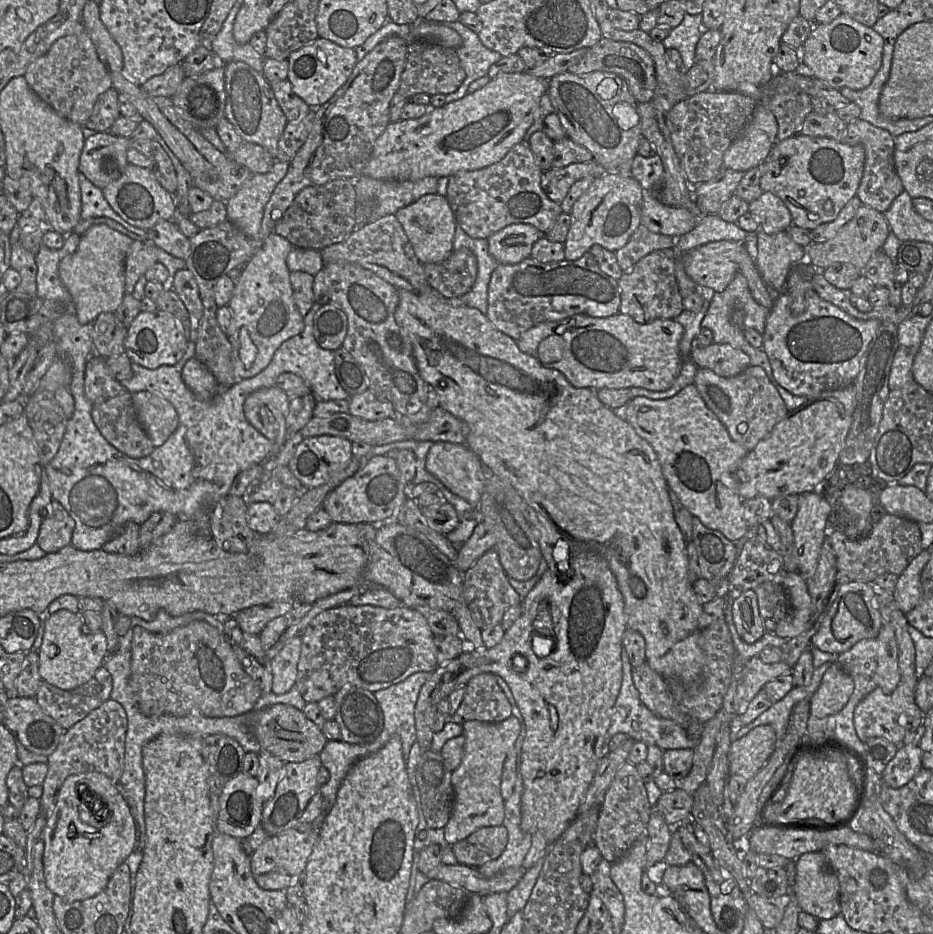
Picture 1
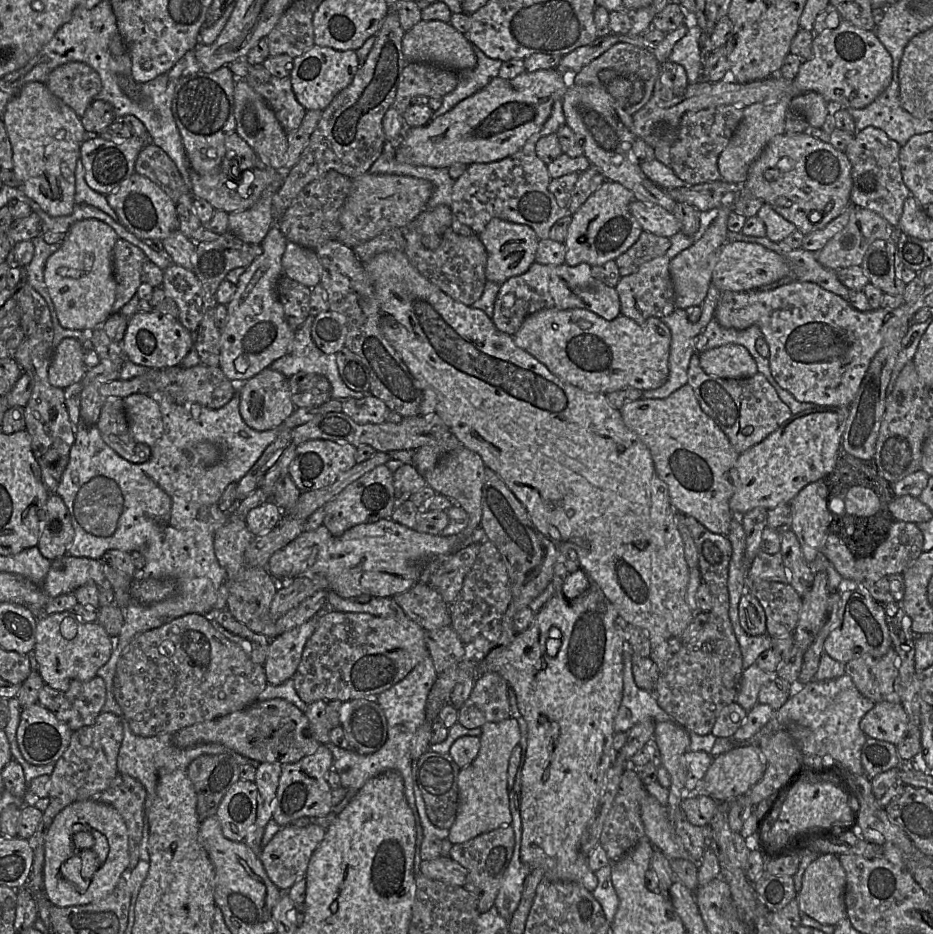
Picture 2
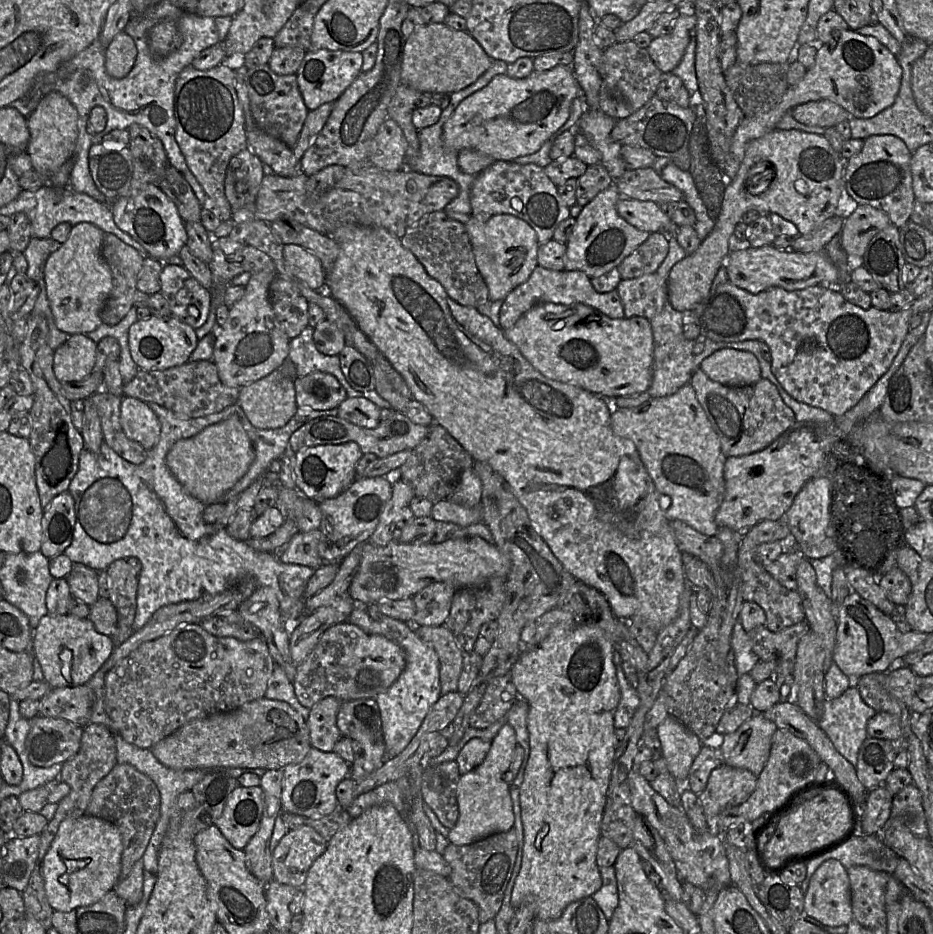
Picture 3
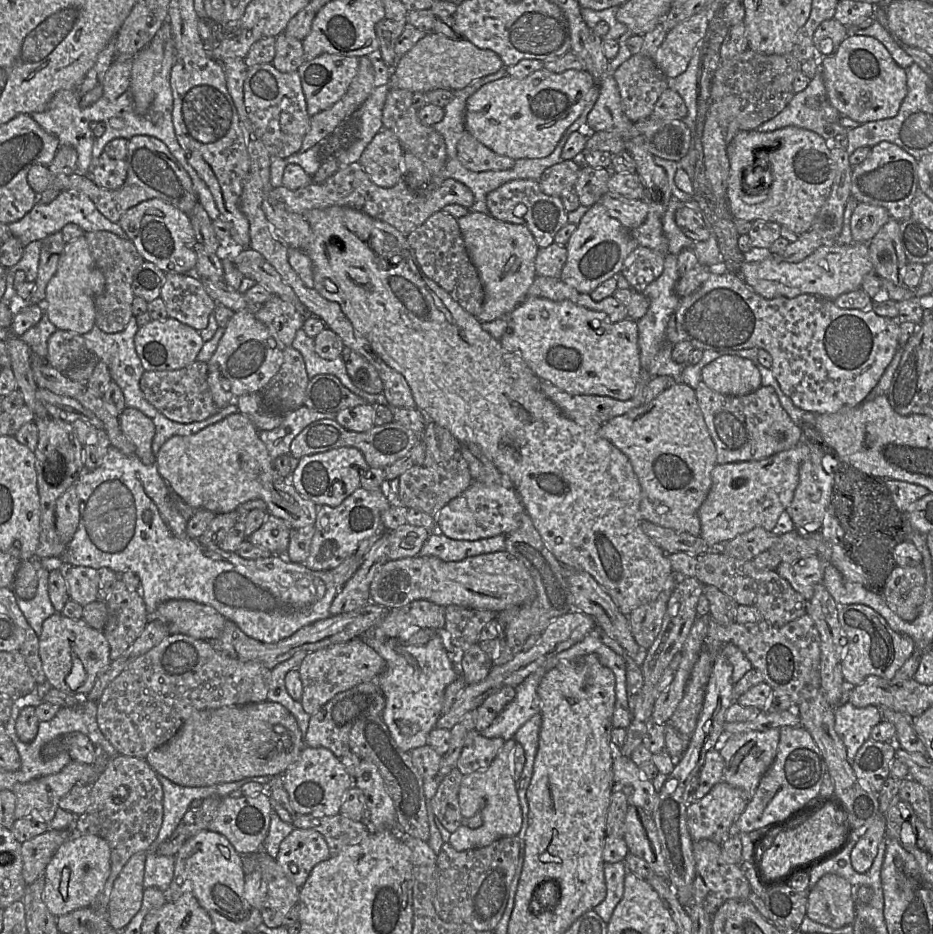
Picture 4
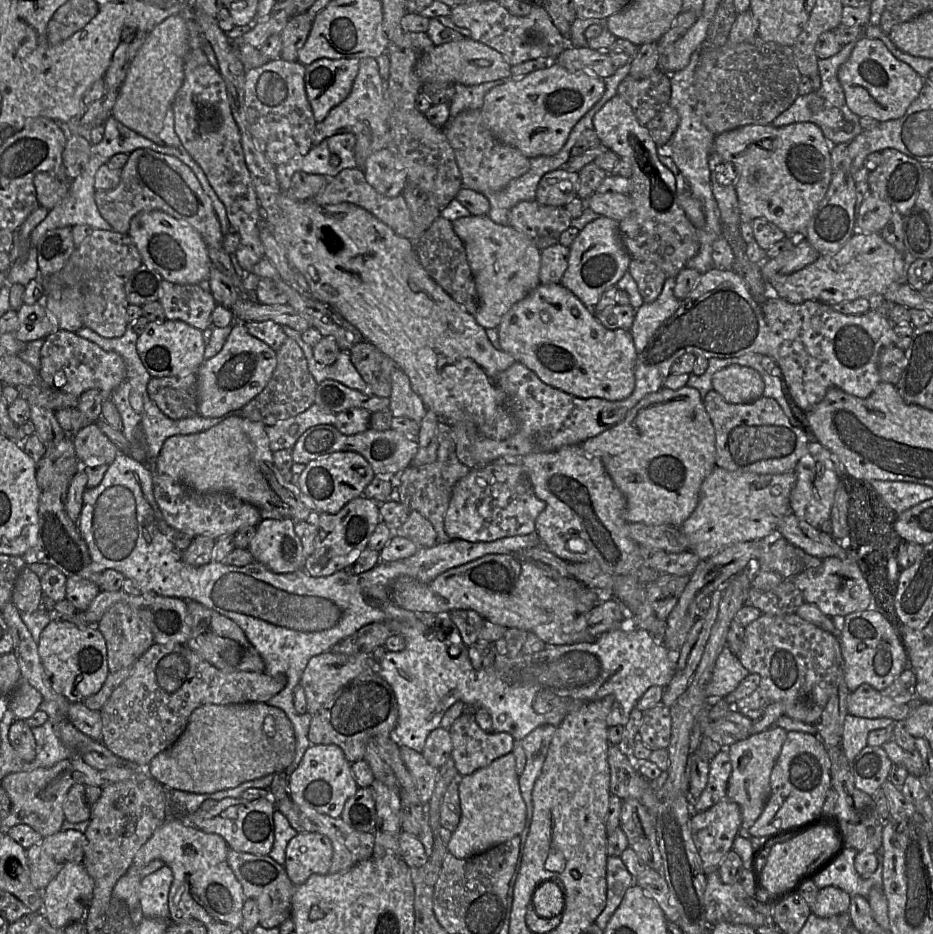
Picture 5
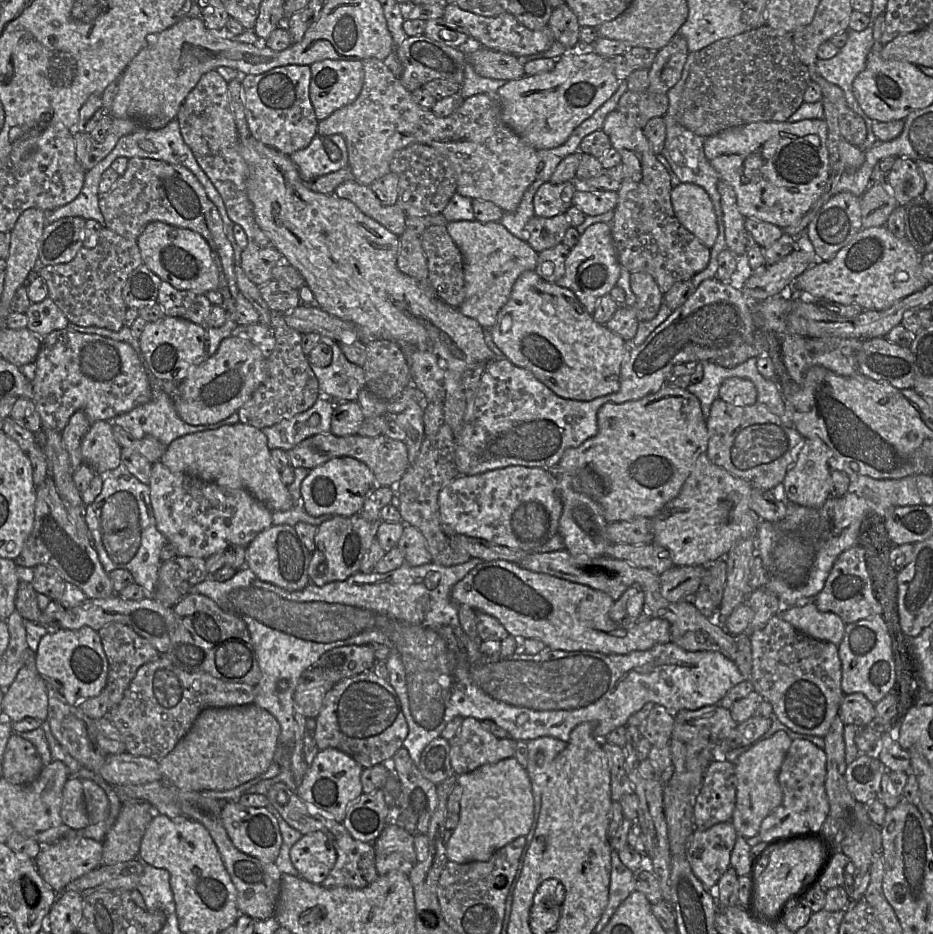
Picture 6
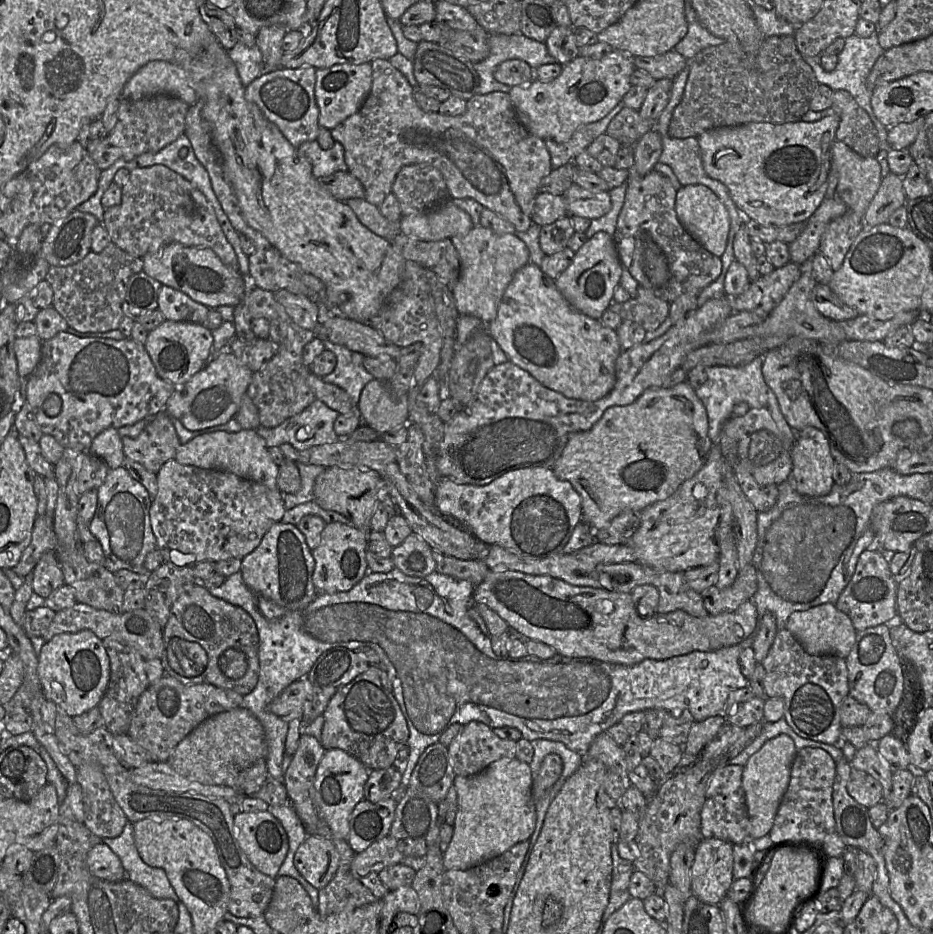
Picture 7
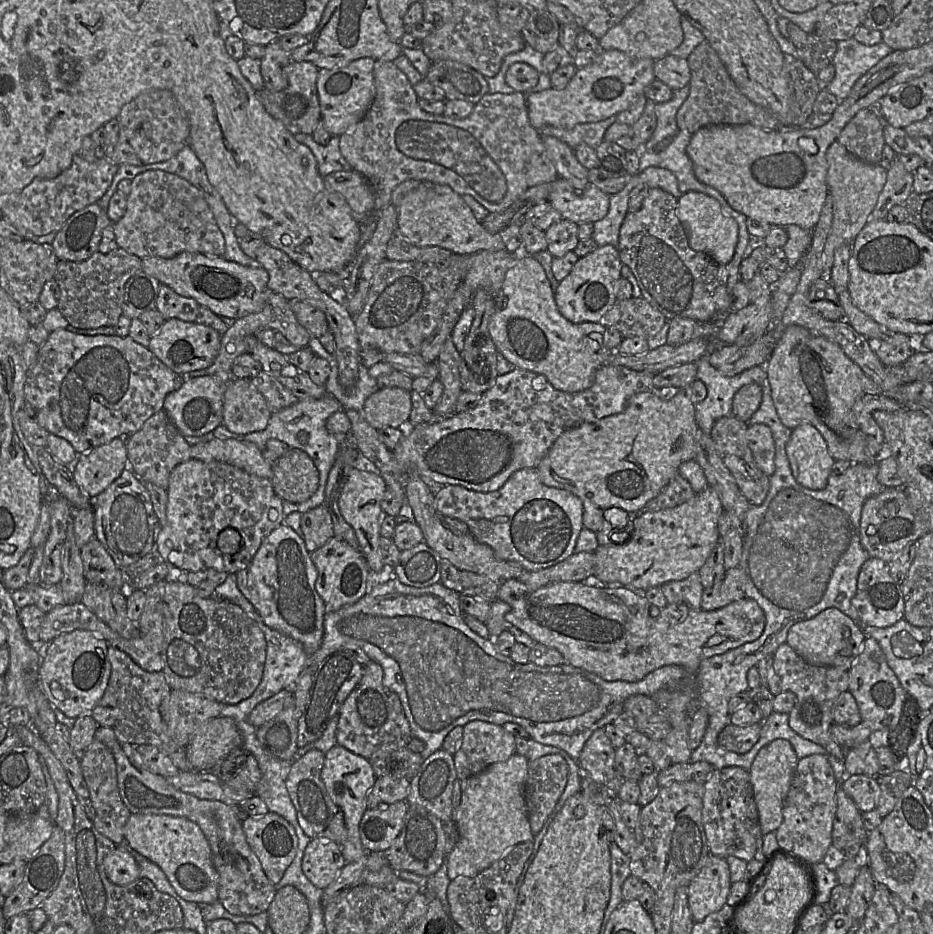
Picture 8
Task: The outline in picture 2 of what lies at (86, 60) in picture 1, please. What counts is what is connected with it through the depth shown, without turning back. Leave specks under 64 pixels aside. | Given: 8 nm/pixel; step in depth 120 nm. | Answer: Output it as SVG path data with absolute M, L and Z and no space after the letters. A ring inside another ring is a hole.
M68 62L57 67L45 85L80 118L102 88L99 74L83 62Z

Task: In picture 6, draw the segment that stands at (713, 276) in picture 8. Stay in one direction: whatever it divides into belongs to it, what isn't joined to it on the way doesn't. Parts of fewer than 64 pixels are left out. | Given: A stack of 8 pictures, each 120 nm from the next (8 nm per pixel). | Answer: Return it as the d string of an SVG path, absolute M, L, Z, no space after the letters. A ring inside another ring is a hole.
M616 109L607 115L601 131L609 137L612 148L621 155L624 166L624 179L618 191L618 203L611 222L612 238L618 261L622 268L630 273L650 274L665 294L674 284L691 280L697 273L703 271L710 261L710 249L686 229L676 217L671 199L673 186L670 174L652 151L643 129L633 125L632 119Z

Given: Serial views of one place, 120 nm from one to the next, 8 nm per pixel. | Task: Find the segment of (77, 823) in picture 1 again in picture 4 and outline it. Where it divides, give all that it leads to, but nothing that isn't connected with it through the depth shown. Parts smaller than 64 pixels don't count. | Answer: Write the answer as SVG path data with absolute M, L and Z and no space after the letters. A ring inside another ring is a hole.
M76 835L57 849L45 869L43 901L56 917L90 906L102 891L110 874L110 848L96 835Z

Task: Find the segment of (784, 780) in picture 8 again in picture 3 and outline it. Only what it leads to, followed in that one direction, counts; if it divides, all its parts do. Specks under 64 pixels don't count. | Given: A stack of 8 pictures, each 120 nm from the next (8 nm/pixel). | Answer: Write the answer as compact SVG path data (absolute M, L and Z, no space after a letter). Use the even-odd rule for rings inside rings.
M755 712L736 731L724 735L720 747L724 763L747 769L758 777L769 758L772 736L777 729L763 713Z

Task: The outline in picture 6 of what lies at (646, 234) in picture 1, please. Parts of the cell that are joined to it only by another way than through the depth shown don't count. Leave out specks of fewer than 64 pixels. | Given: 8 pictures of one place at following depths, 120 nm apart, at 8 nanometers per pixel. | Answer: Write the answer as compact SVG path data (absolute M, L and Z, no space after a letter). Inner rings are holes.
M633 272L630 284L636 296L636 303L631 307L639 322L652 320L664 302L664 293L654 278L646 272Z

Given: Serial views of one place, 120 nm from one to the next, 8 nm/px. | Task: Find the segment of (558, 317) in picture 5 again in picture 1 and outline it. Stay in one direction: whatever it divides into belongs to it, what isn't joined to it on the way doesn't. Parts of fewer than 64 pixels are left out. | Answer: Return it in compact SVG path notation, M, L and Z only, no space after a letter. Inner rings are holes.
M621 312L608 317L579 313L558 321L540 322L526 330L516 343L522 352L539 359L539 343L550 335L560 335L564 340L562 358L542 365L561 372L575 388L599 390L639 387L665 391L671 388L683 364L679 350L683 333L683 326L674 319L655 319L640 324Z

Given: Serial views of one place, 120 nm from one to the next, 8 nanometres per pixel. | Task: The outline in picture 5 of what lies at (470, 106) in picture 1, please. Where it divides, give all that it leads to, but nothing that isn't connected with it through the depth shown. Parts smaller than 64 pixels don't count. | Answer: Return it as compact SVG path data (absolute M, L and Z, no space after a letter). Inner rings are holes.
M554 64L524 77L493 87L487 92L481 106L485 125L502 143L518 149L526 157L550 156L556 154L566 143L574 125L597 103L605 92L605 78L589 76L583 70L570 71Z

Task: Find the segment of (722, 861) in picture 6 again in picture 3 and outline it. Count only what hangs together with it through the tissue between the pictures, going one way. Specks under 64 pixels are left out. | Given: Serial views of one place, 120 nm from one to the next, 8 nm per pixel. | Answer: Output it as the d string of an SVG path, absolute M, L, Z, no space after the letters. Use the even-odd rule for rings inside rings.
M721 764L708 779L704 791L698 795L707 826L712 834L725 832L718 827L718 815L745 802L757 786L758 777L743 768Z

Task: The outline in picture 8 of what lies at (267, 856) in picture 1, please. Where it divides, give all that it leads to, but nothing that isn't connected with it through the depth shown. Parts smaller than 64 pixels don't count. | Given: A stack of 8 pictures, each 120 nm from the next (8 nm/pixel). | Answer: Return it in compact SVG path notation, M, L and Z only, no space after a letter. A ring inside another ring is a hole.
M313 838L305 848L301 868L311 883L324 889L345 863L339 844L328 838Z

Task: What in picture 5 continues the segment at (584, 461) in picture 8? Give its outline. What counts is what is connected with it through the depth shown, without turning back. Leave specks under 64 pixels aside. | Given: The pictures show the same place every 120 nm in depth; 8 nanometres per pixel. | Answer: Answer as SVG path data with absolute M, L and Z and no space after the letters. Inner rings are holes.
M689 386L672 390L661 388L646 395L626 417L597 436L582 443L586 453L598 457L618 489L625 495L628 523L667 524L680 527L695 510L704 479L715 468L715 432L703 399Z

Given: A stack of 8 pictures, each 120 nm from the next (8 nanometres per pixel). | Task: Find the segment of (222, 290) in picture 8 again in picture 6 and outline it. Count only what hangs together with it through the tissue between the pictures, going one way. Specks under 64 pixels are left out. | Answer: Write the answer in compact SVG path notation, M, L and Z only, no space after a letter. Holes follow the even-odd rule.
M155 221L146 226L137 239L143 260L162 281L178 290L204 294L218 290L219 272L207 241L197 232Z

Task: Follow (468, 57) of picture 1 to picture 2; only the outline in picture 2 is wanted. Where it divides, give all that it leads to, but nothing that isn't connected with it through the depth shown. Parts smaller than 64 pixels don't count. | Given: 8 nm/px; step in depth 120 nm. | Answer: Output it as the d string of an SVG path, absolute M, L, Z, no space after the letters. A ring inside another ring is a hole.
M472 45L472 47L477 58L476 66L457 72L458 84L456 88L443 96L441 106L434 111L430 121L443 115L463 99L481 90L493 78L498 76L503 62L499 59L489 58L475 45Z

